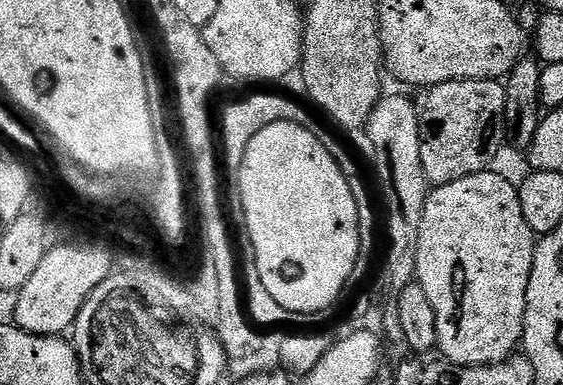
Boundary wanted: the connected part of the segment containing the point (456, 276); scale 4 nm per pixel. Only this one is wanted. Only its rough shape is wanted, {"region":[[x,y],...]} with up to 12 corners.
{"region":[[485,170],[427,196],[415,279],[438,354],[516,354],[537,236]]}

